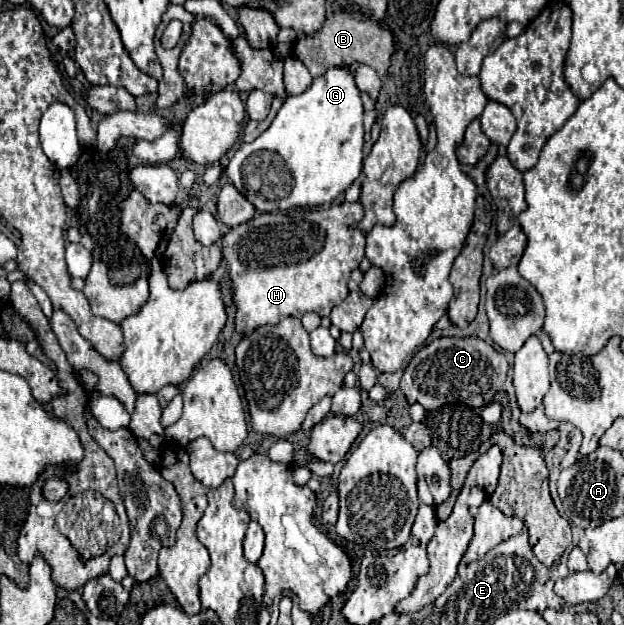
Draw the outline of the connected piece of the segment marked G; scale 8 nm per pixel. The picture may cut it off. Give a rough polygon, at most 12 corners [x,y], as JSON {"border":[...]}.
{"border":[[333,67],[225,175],[263,213],[331,203],[363,167]]}

